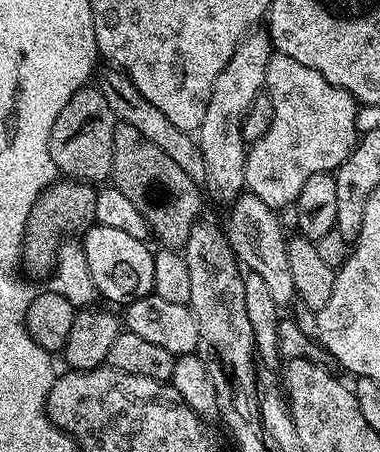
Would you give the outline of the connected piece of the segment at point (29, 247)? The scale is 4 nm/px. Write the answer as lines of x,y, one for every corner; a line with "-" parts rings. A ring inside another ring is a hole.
57,181
42,192
28,215
28,225
24,230
22,267
25,272
28,270
32,275
47,276
53,270
56,250
60,248
62,242
60,227
87,228
96,218
94,211
96,193
97,188
93,184
79,181

